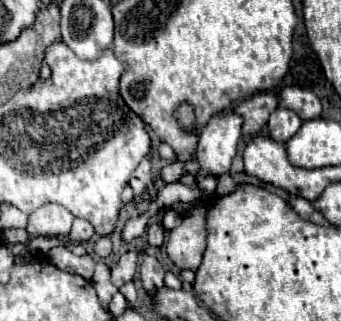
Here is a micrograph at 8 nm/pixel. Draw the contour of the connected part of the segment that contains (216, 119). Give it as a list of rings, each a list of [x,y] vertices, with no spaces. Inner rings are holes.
[[[222,111],[214,115],[208,121],[198,143],[196,159],[200,163],[200,169],[196,173],[196,181],[210,175],[220,177],[228,173],[240,137],[242,137],[242,117],[238,117],[232,111]]]

